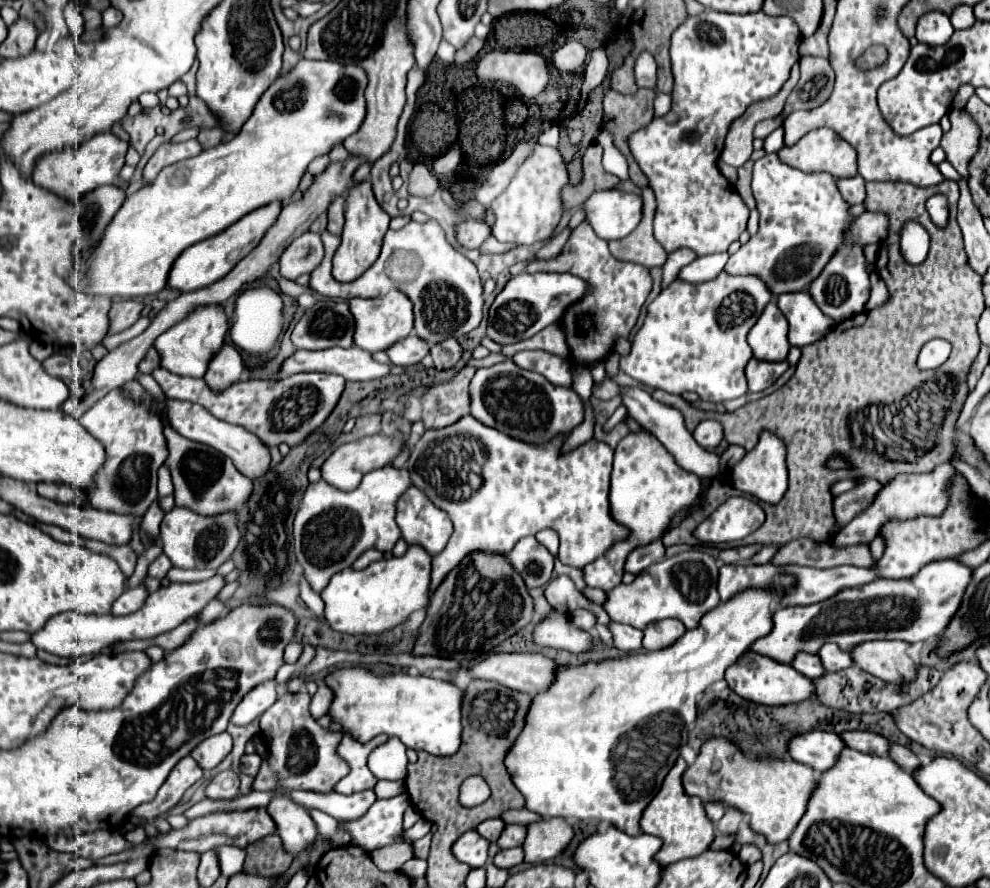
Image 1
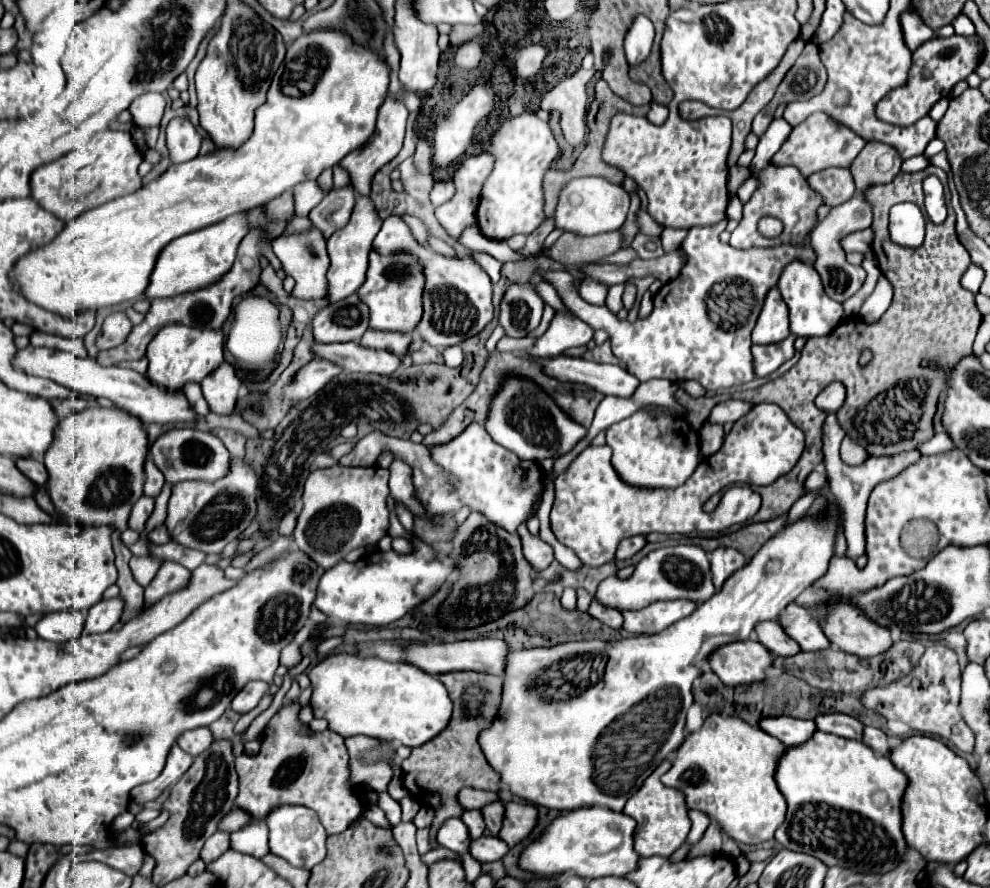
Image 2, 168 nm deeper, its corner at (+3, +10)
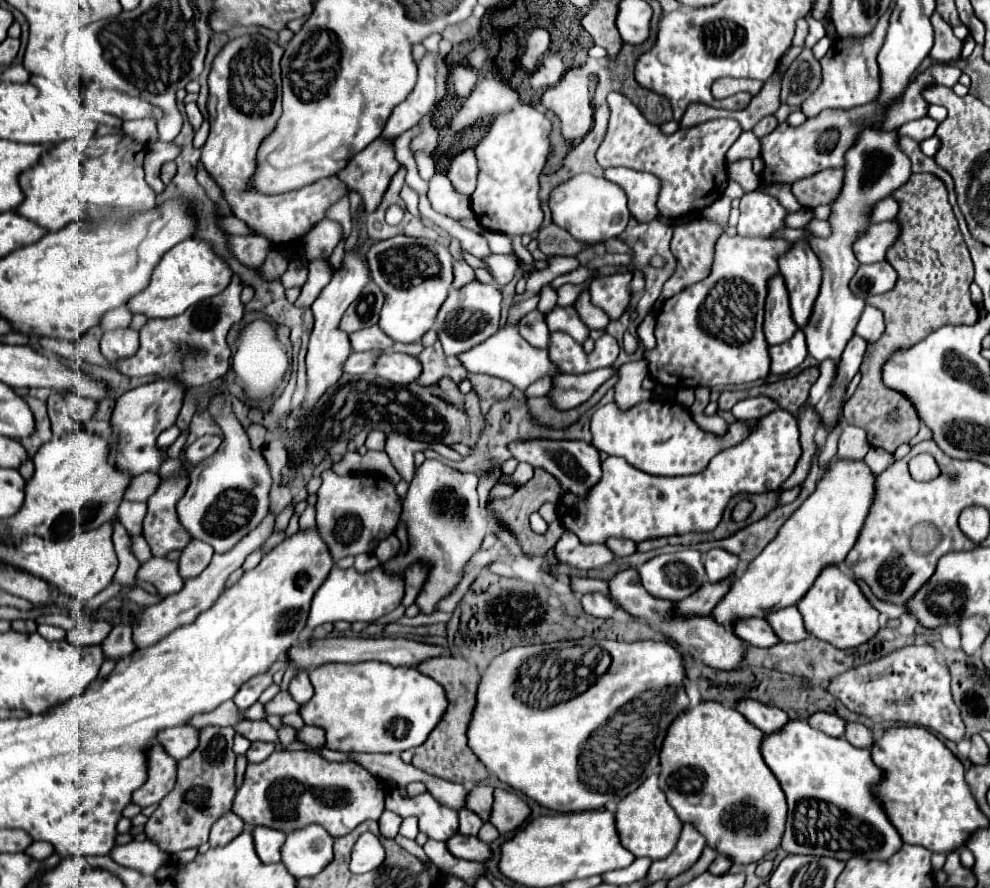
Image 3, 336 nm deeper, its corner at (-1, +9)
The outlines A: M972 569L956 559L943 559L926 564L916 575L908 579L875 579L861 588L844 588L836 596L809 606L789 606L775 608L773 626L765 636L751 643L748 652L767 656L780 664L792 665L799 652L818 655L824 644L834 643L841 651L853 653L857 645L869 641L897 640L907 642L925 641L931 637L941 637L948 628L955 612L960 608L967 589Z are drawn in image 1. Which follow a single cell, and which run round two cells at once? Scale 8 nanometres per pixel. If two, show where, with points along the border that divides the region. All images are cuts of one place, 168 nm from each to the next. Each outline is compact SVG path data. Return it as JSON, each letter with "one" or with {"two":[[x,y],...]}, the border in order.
{"A":"one"}

